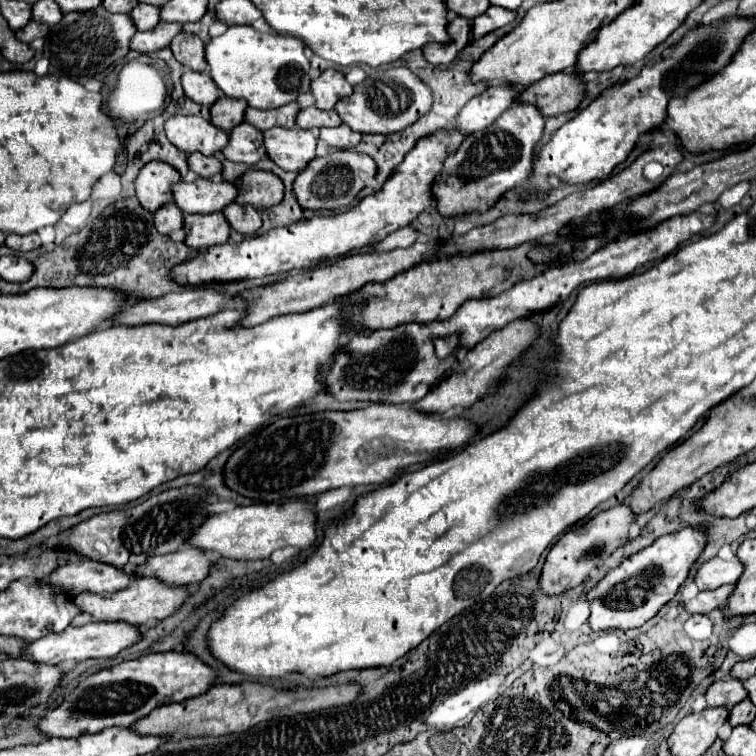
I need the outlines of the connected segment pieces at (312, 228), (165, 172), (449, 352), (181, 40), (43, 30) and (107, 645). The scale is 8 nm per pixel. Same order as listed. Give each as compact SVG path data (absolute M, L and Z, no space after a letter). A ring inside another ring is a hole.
M437 130L421 138L415 148L403 158L403 164L395 168L383 188L371 196L365 196L355 208L337 216L313 216L301 220L299 224L289 224L283 228L271 228L271 232L245 238L237 246L219 244L173 270L177 282L201 284L201 282L231 282L245 278L263 278L277 272L289 272L293 268L313 268L325 260L333 260L349 254L351 250L377 244L385 240L391 232L409 226L421 212L425 212L435 198L431 196L431 184L443 168L443 160L463 144L467 136L463 132ZM269 272L269 274L267 274Z
M153 160L153 162L145 164L135 180L137 198L139 198L141 206L149 212L155 212L163 204L173 202L171 186L177 184L179 180L181 180L179 172L167 162Z
M459 334L445 336L445 338L441 338L439 342L437 342L437 338L435 338L433 344L435 344L435 352L437 352L437 356L441 356L441 360L447 360L447 358L455 356L455 350L461 346L461 344L459 344Z
M181 32L173 38L171 42L171 50L175 54L175 58L183 64L189 66L197 72L205 72L207 70L207 62L205 62L205 44L197 34L191 32Z
M31 20L25 28L17 30L15 35L22 42L30 43L35 38L45 38L49 31L48 25Z
M89 622L81 628L69 626L59 634L47 634L35 642L31 642L25 650L25 658L31 658L35 662L45 662L45 664L61 664L61 662L81 662L89 658L113 658L121 650L131 648L135 642L141 640L143 630L135 628L135 624L99 624L99 622Z

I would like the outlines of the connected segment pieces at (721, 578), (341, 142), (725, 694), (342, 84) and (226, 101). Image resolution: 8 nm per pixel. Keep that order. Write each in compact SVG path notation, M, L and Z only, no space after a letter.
M737 556L733 560L711 558L699 568L695 582L699 590L715 590L723 584L735 584L741 574L743 574L743 564L741 560L737 560Z
M341 124L337 128L321 128L321 134L319 134L321 140L325 140L329 146L335 146L335 148L353 148L359 144L361 136L363 136L361 132L351 130L347 124Z
M725 678L725 680L713 682L711 688L707 690L709 706L725 706L731 710L743 698L747 698L747 690L743 688L743 682L735 680L735 678Z
M325 70L319 78L311 82L311 92L315 96L315 106L321 110L331 110L337 100L343 96L349 96L353 92L353 86L345 80L345 76L339 70Z
M223 96L211 106L211 122L217 128L231 132L231 128L235 128L237 124L243 122L245 110L247 110L245 100L231 100L231 98Z

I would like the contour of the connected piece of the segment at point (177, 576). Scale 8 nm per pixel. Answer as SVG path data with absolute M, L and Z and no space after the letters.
M191 544L177 552L151 556L147 564L135 568L137 576L159 576L167 584L199 584L207 578L213 562L209 554Z

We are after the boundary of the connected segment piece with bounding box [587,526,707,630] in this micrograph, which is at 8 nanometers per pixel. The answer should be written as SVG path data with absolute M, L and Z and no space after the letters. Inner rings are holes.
M685 526L673 534L657 538L651 546L629 556L615 570L587 592L591 602L589 624L593 630L605 628L637 628L657 614L657 610L667 604L679 590L679 586L689 576L691 566L699 558L707 544L707 526Z

